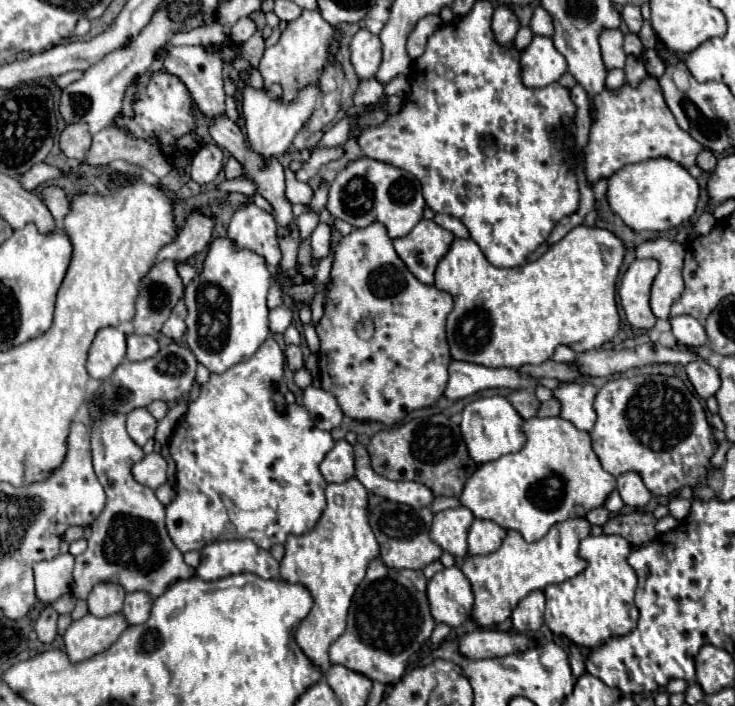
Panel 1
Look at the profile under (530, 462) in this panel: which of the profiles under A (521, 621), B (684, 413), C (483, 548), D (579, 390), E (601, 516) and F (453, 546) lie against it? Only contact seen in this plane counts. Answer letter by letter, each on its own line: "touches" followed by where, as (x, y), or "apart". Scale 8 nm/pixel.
A: apart
B: touches (599, 458)
C: touches (492, 521)
D: touches (573, 424)
E: touches (593, 509)
F: touches (470, 510)

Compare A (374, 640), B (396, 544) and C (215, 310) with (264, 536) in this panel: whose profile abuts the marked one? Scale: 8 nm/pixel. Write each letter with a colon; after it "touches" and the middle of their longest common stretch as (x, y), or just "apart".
A: apart
B: apart
C: touches (241, 360)

